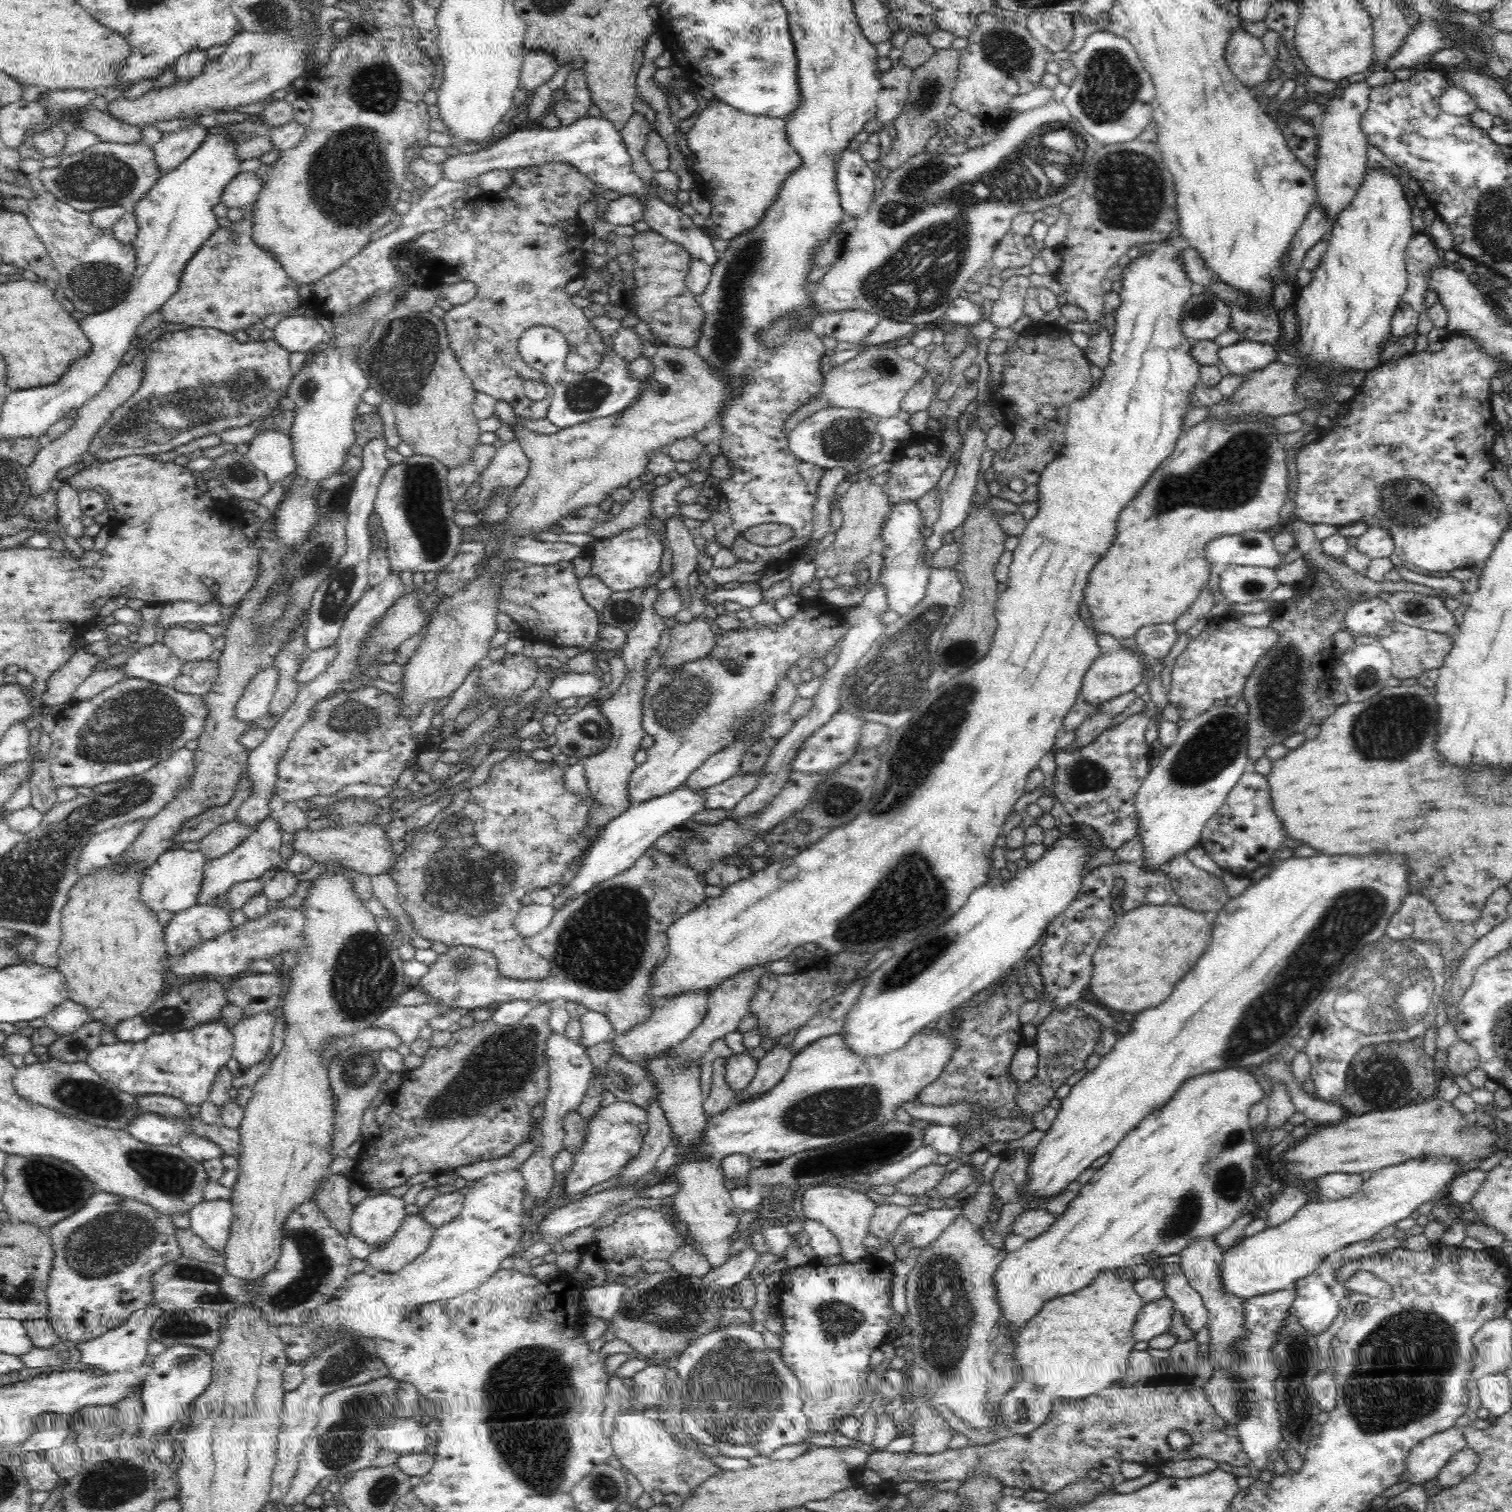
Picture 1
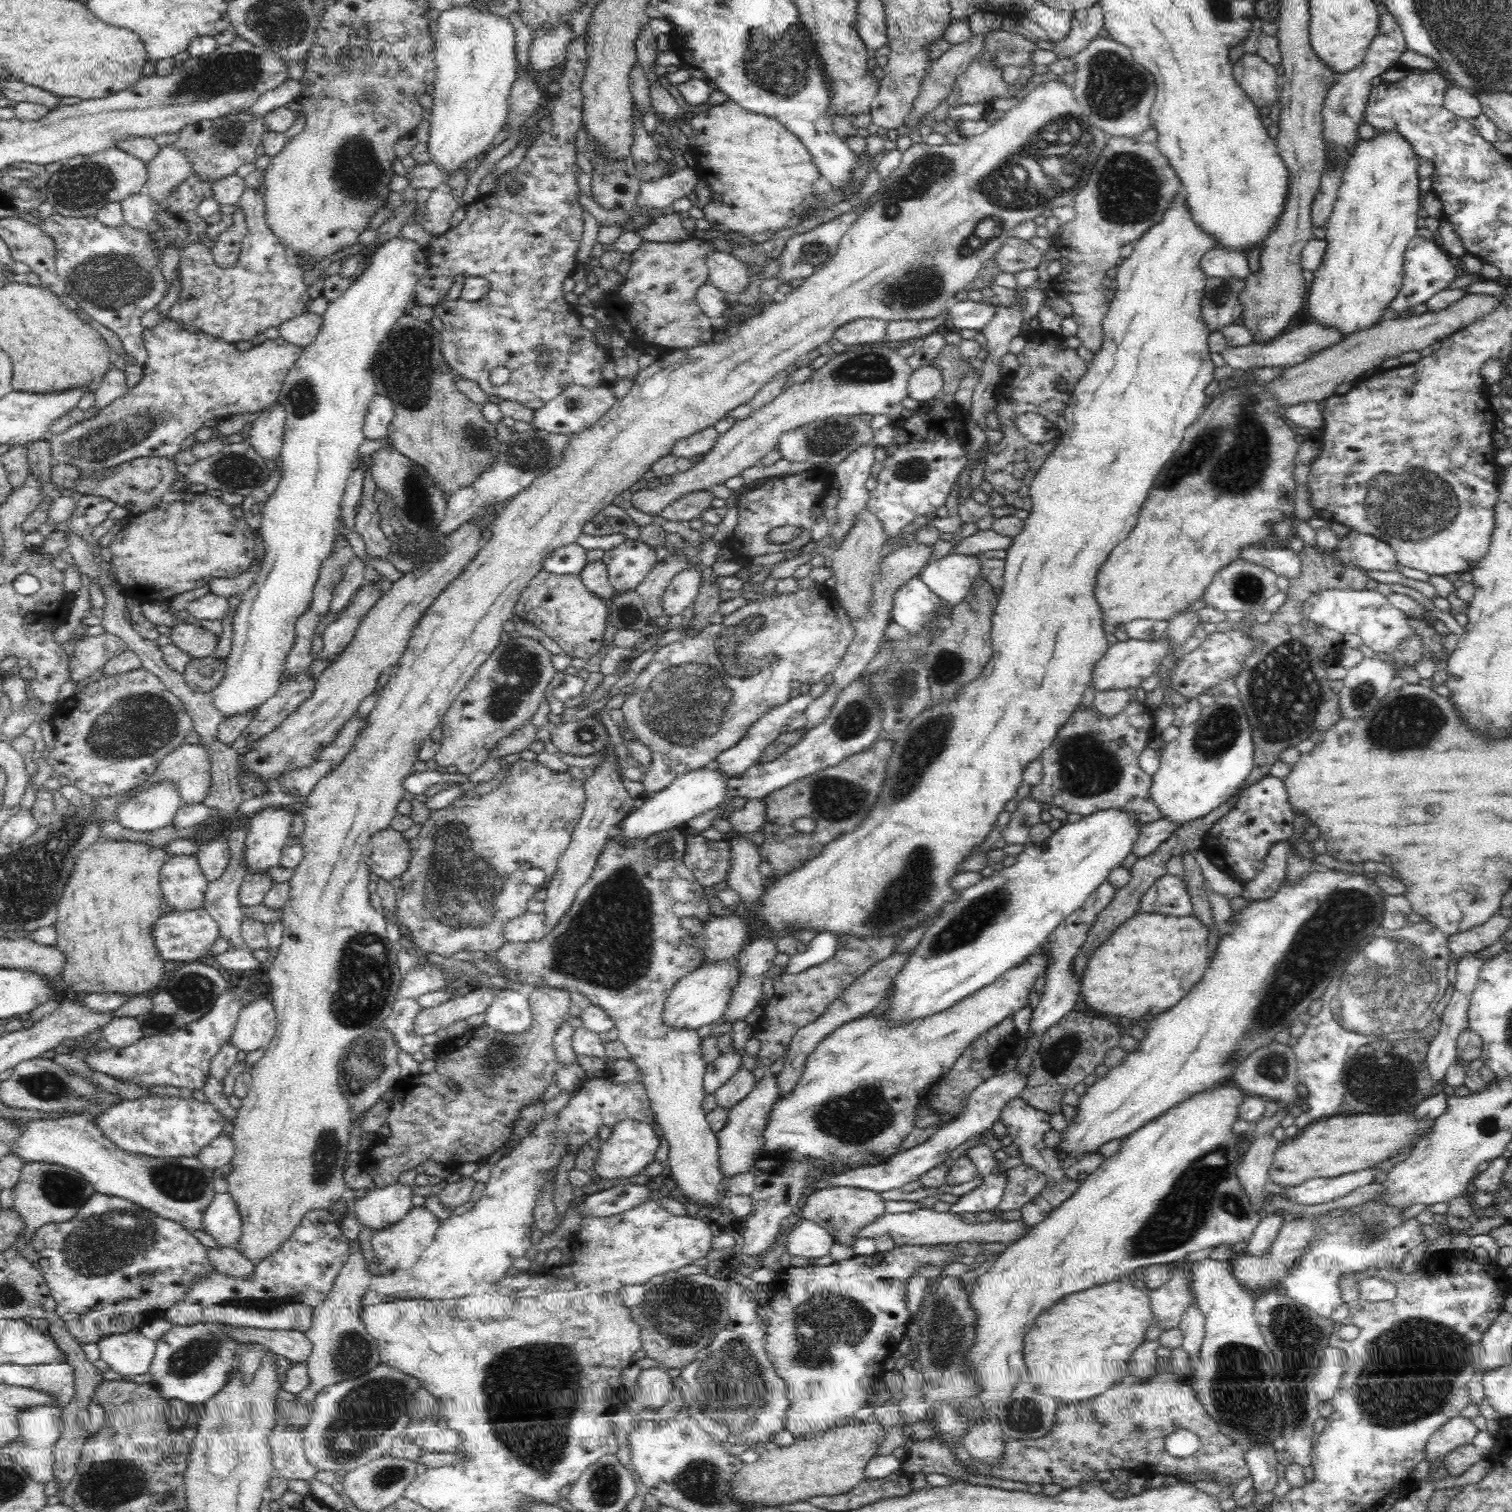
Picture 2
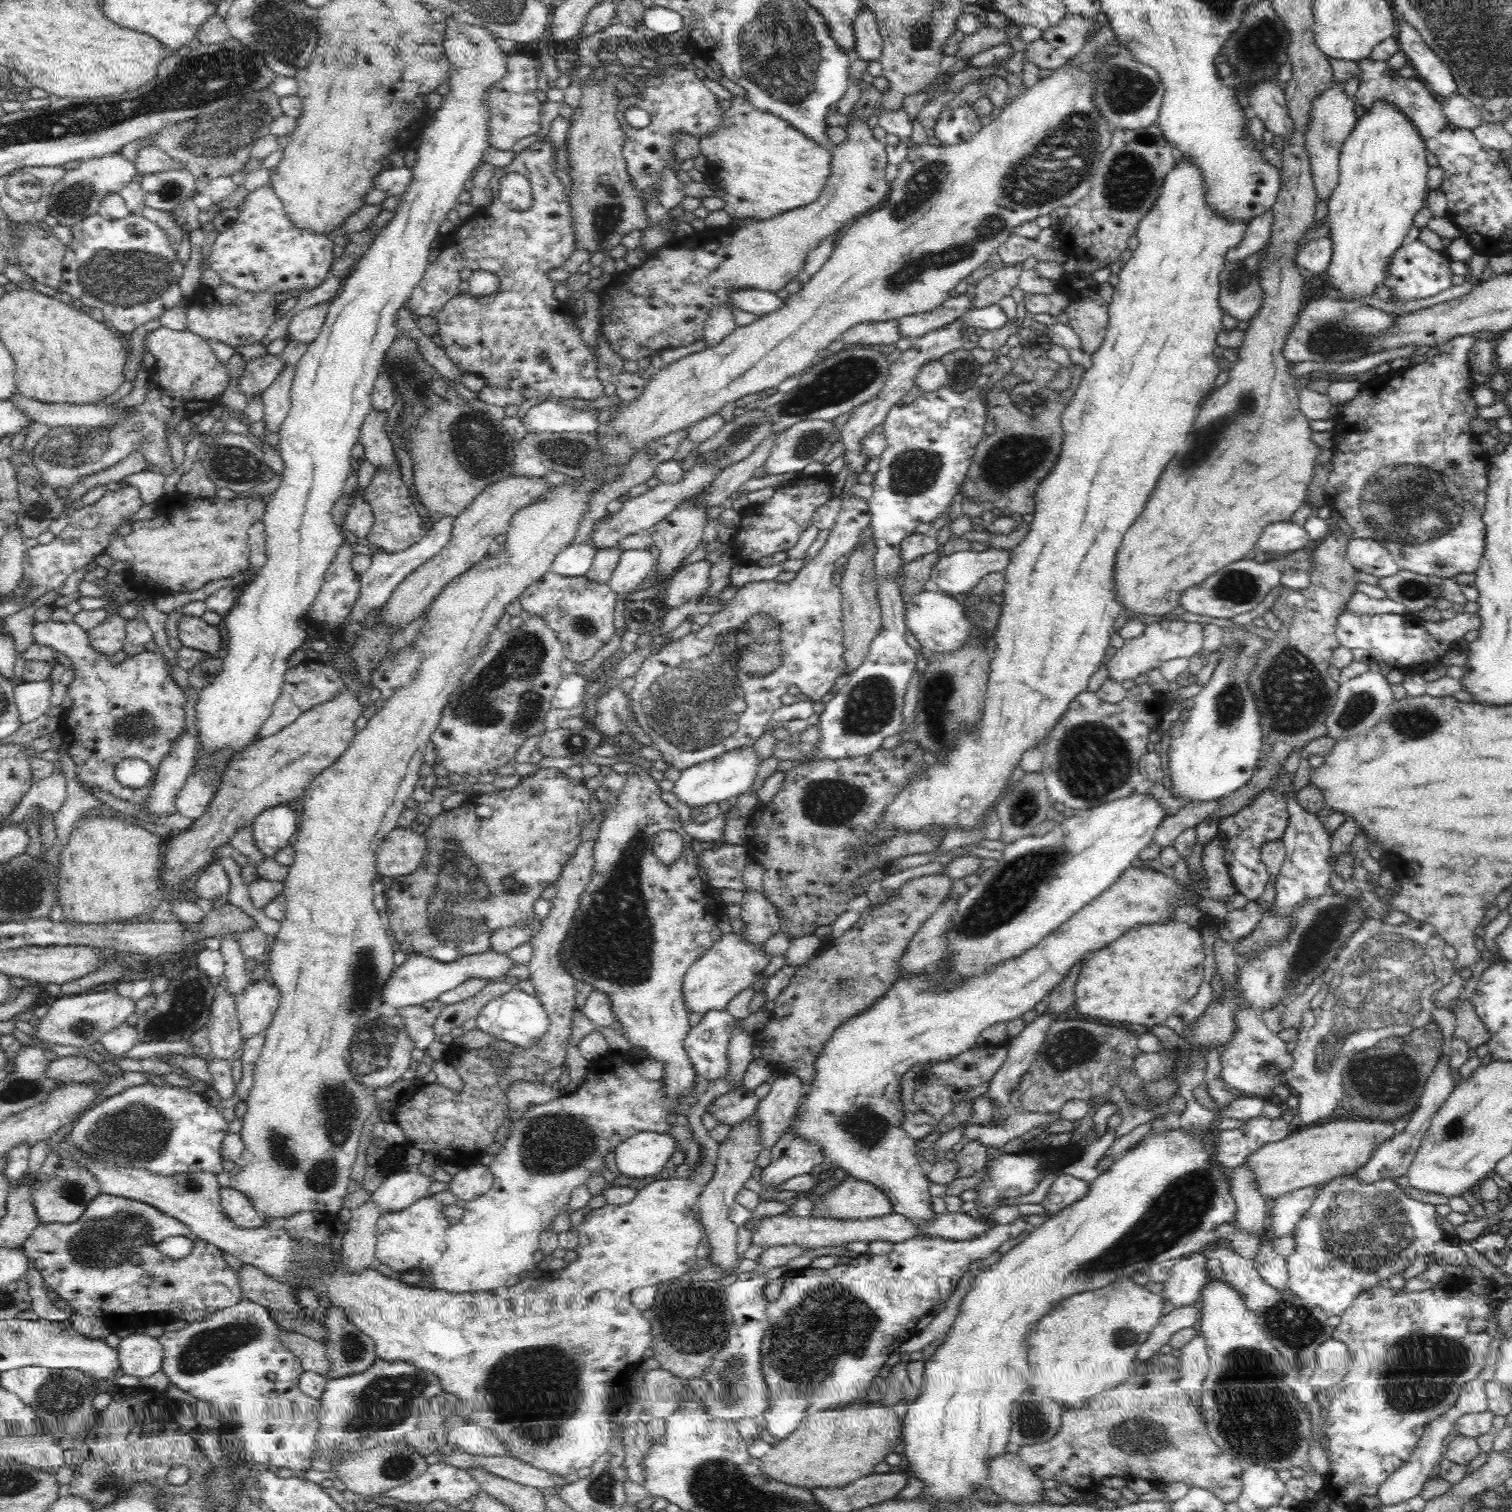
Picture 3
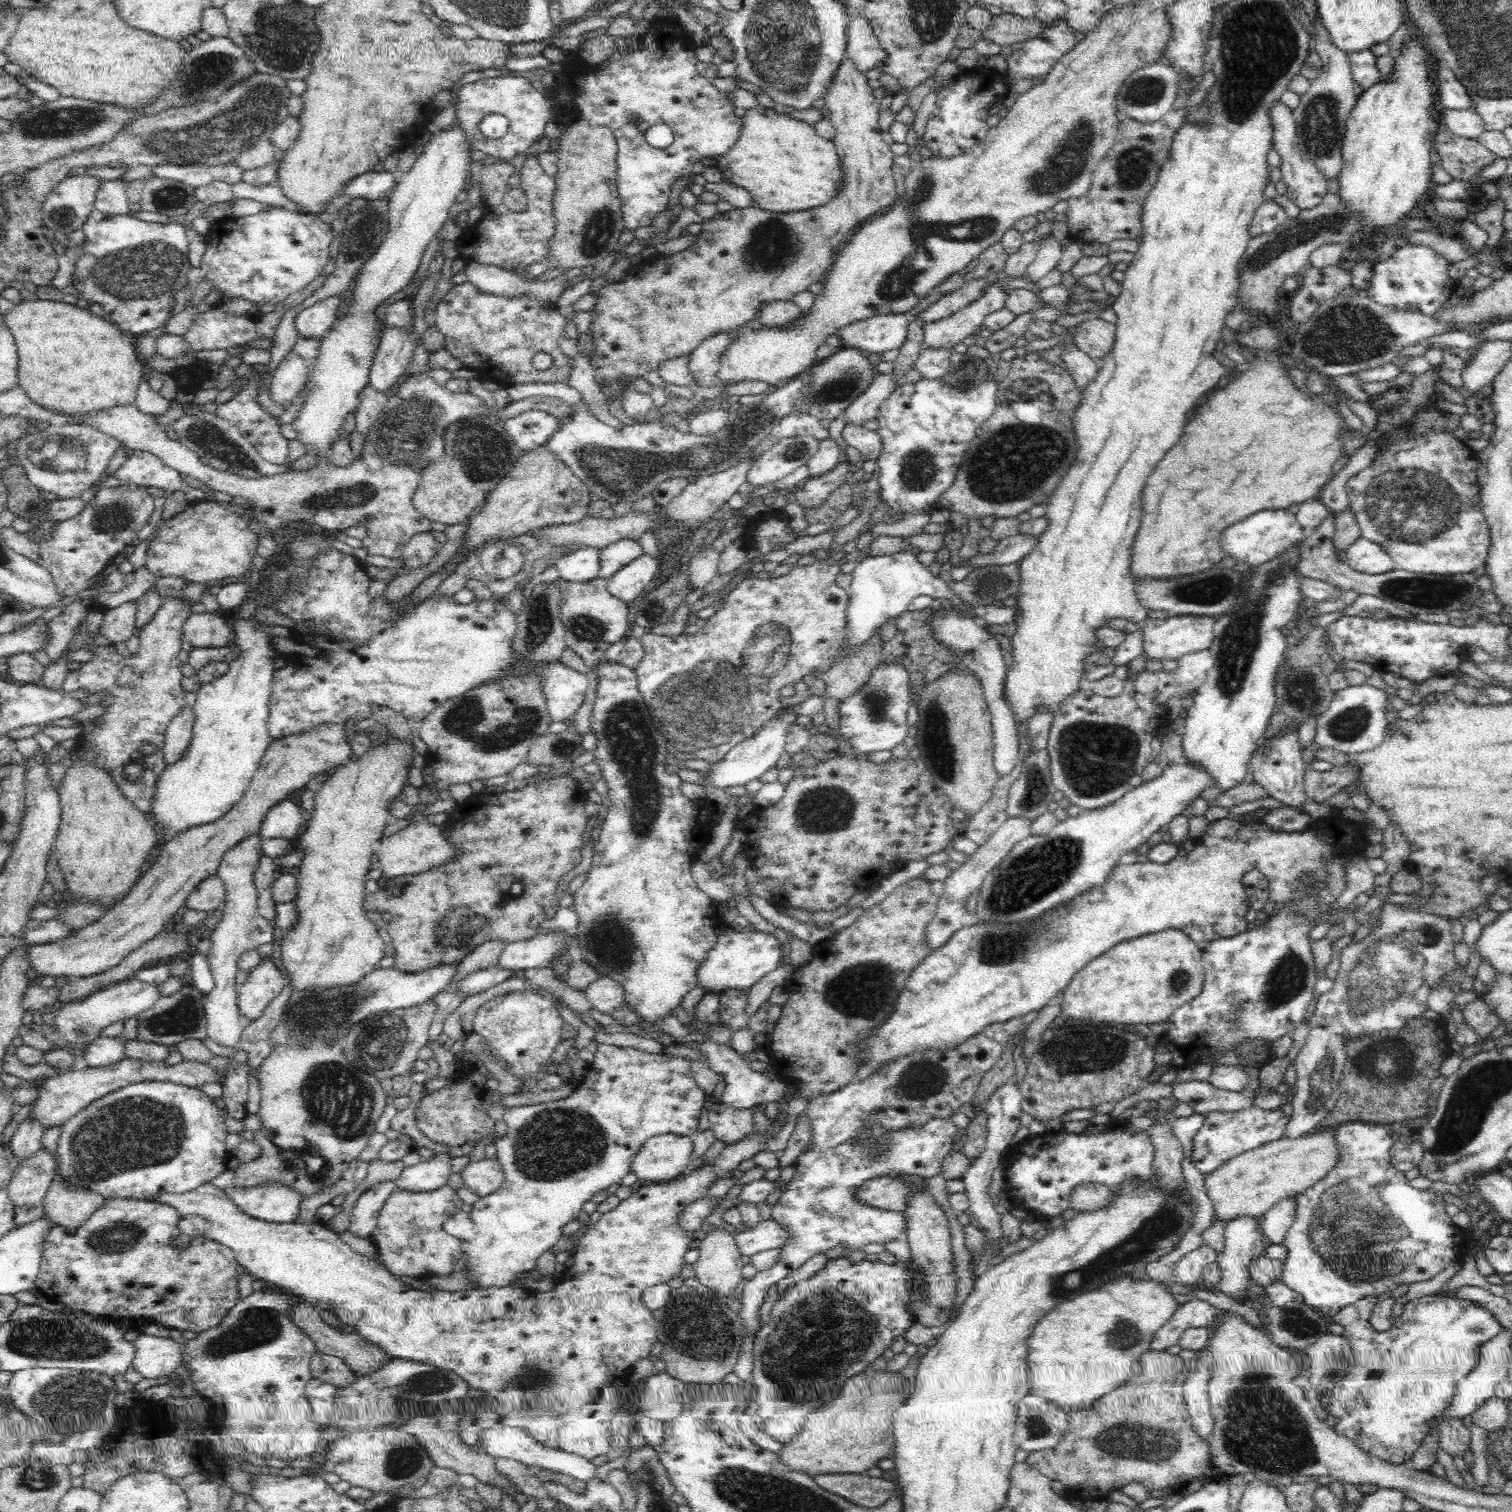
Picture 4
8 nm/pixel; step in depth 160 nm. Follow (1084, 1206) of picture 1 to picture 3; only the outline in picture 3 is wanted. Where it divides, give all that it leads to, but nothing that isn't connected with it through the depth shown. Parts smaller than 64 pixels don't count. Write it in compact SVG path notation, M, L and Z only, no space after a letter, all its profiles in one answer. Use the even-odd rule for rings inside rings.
M1171 1129L1161 1135L1148 1134L1144 1140L1140 1141L1135 1148L1132 1148L1126 1156L1122 1156L1105 1173L1100 1173L1092 1182L1088 1194L1078 1202L1067 1206L1055 1215L1051 1215L1039 1227L1031 1228L1029 1235L1016 1246L1013 1246L1008 1252L1005 1252L1000 1260L987 1266L984 1270L979 1270L973 1276L973 1282L970 1290L962 1299L959 1305L959 1314L956 1316L951 1328L946 1332L938 1349L926 1361L924 1366L924 1386L921 1387L922 1394L913 1402L908 1404L904 1420L901 1424L901 1445L899 1447L904 1471L923 1483L920 1500L925 1500L931 1506L938 1504L948 1504L953 1502L958 1507L965 1509L970 1502L976 1502L980 1488L989 1487L989 1474L987 1462L990 1459L1002 1456L1006 1453L1006 1446L1009 1443L1009 1437L1012 1430L1012 1412L1013 1404L1029 1390L1028 1380L1030 1379L1030 1364L1028 1361L1028 1334L1034 1325L1047 1315L1060 1301L1066 1300L1075 1294L1104 1288L1111 1285L1114 1281L1128 1279L1138 1271L1146 1271L1152 1264L1164 1262L1165 1260L1178 1258L1188 1252L1203 1251L1212 1242L1224 1240L1229 1242L1231 1247L1243 1259L1254 1260L1259 1255L1262 1243L1262 1237L1238 1233L1234 1227L1234 1210L1236 1203L1232 1198L1229 1186L1229 1173L1223 1168L1218 1167L1211 1161L1209 1136L1212 1134L1207 1130L1204 1139L1198 1141L1192 1135L1180 1131L1180 1129Z

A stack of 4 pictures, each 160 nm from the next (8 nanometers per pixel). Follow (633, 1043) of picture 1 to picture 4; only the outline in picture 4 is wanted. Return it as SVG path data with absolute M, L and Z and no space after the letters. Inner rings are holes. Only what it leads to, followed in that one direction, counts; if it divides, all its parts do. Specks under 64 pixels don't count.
M760 930L728 931L726 936L717 938L708 958L701 962L697 970L697 984L702 986L706 993L720 994L724 989L749 988L766 976L766 973L776 970L782 958L783 947L774 933L764 933Z

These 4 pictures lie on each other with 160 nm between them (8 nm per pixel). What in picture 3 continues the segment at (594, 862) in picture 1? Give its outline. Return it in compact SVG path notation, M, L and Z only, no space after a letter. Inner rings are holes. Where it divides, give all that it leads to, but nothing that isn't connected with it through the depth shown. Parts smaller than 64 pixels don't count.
M752 745L732 749L716 758L685 768L681 771L680 779L675 782L673 792L690 807L728 800L731 796L737 796L752 788L763 760Z

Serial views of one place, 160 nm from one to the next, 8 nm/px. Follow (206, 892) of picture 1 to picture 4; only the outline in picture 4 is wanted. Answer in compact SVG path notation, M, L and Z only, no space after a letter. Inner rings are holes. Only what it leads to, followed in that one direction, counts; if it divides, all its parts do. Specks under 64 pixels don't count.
M284 798L268 810L259 828L259 835L266 841L291 841L300 824L302 824L301 806Z

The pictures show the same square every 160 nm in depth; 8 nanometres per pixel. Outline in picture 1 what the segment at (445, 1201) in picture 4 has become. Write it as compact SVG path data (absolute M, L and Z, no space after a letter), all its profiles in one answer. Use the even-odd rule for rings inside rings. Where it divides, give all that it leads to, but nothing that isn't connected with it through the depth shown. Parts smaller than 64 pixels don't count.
M421 1213L407 1215L388 1242L380 1242L370 1250L367 1256L369 1266L384 1273L404 1268L428 1248L434 1230Z

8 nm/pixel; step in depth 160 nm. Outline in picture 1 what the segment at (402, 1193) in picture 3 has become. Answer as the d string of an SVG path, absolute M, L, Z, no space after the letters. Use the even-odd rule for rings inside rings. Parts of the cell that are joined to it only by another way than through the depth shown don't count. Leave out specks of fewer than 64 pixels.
M385 1192L368 1195L354 1206L351 1232L362 1238L370 1250L376 1248L380 1242L388 1242L388 1238L400 1228L401 1222L408 1215L404 1206L406 1203L402 1196Z

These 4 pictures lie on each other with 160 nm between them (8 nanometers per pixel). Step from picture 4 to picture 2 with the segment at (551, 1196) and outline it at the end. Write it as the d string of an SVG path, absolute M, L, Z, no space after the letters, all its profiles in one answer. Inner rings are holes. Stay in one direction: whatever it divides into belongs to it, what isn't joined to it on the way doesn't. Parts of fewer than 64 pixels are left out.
M610 1070L607 1076L587 1077L580 1088L570 1097L568 1103L555 1114L544 1112L530 1122L528 1136L524 1136L513 1150L503 1156L501 1160L491 1166L491 1174L485 1182L485 1190L479 1200L470 1203L466 1208L455 1212L450 1218L441 1221L436 1231L433 1243L424 1252L422 1258L407 1269L386 1271L386 1276L371 1278L370 1288L364 1293L365 1308L382 1302L392 1302L400 1298L427 1298L428 1300L462 1298L472 1295L481 1295L505 1278L506 1272L512 1263L524 1257L526 1250L533 1245L530 1242L531 1228L535 1220L533 1212L539 1201L541 1192L552 1183L555 1183L556 1168L562 1158L580 1156L582 1147L588 1145L589 1140L598 1136L602 1126L614 1130L616 1124L622 1121L644 1122L652 1126L655 1114L651 1109L651 1102L647 1090L640 1080L630 1082L615 1082Z

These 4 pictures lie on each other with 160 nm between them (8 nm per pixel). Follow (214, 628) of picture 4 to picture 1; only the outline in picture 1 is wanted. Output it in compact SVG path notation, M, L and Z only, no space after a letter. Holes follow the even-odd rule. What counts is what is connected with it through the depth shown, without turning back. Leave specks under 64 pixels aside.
M172 627L165 632L163 642L183 662L203 661L209 659L215 648L212 646L213 637L205 631L181 627Z

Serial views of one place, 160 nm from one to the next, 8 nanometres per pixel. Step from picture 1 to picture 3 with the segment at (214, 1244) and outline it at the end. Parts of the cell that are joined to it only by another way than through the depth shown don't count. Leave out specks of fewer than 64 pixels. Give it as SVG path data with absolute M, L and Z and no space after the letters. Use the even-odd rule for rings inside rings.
M231 1186L221 1189L221 1209L236 1226L266 1226L269 1221L267 1214L255 1210L246 1194Z

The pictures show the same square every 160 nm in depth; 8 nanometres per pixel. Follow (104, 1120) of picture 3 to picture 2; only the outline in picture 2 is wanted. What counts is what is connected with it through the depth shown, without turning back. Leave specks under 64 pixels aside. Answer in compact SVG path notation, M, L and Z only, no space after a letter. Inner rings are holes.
M144 1094L138 1098L126 1098L108 1106L94 1118L96 1129L110 1139L117 1148L129 1154L149 1158L192 1158L198 1160L200 1152L208 1148L212 1139L219 1137L228 1120L216 1107L194 1098L179 1098L161 1094Z

